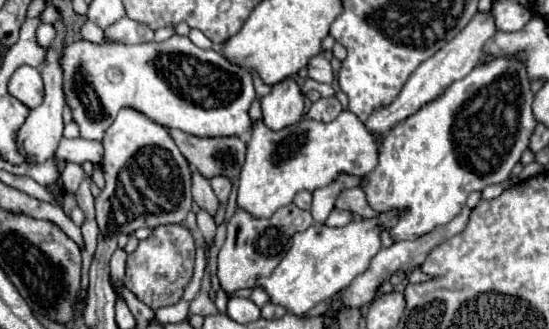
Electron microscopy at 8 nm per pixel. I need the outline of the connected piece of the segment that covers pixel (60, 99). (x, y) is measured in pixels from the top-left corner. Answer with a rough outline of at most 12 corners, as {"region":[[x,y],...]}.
{"region":[[64,23],[42,69],[44,101],[18,131],[28,165],[48,161],[62,139]]}

